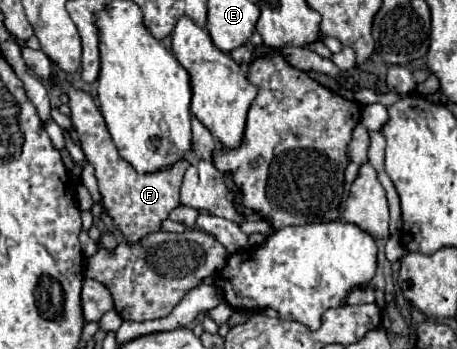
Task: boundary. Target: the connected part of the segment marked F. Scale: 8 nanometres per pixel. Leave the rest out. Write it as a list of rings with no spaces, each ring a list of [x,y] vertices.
[[[27,47],[27,49],[21,49],[21,53],[23,53],[23,59],[25,59],[29,71],[33,71],[41,81],[53,81],[69,97],[67,105],[71,109],[71,123],[79,135],[79,147],[85,153],[87,163],[91,163],[95,167],[95,177],[99,183],[103,209],[113,219],[113,223],[121,229],[125,241],[137,243],[143,237],[147,237],[149,233],[161,231],[161,223],[165,219],[169,219],[169,213],[177,205],[181,205],[179,203],[179,187],[181,187],[181,179],[183,179],[185,169],[191,165],[189,157],[195,155],[195,149],[189,149],[183,159],[179,159],[177,163],[173,163],[167,169],[139,175],[127,161],[123,161],[119,157],[119,153],[113,145],[113,139],[105,127],[103,115],[101,115],[99,107],[95,105],[93,97],[87,95],[85,91],[75,89],[69,81],[65,81],[61,77],[61,71],[57,69],[57,65],[53,65],[53,61],[49,61],[49,57],[45,57],[43,51],[33,51]]]

